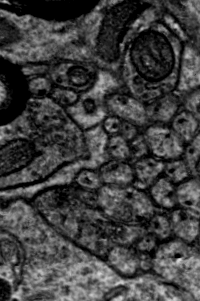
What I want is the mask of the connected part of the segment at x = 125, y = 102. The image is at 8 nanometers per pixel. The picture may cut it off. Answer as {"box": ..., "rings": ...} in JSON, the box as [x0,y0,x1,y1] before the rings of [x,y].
{"box":[105,89,150,130],"rings":[[[124,89],[109,95],[105,103],[110,115],[130,121],[141,130],[150,124],[146,104],[131,96]]]}

